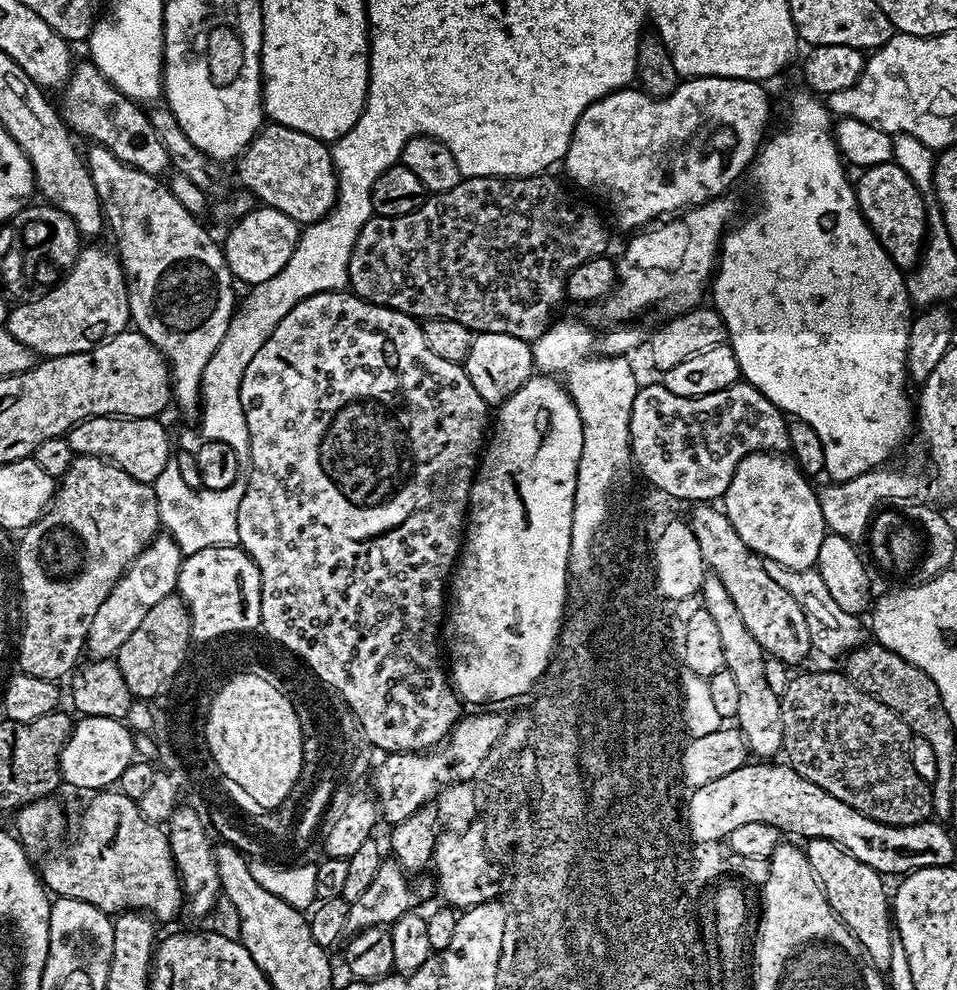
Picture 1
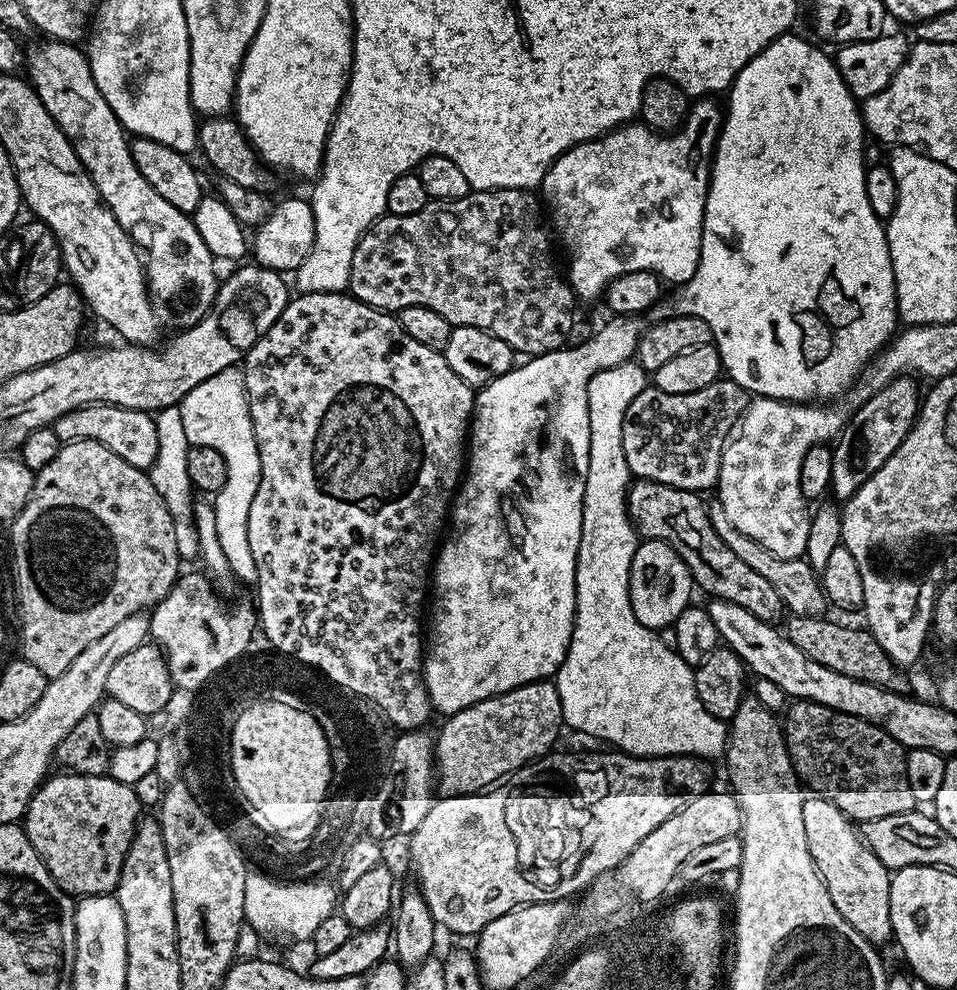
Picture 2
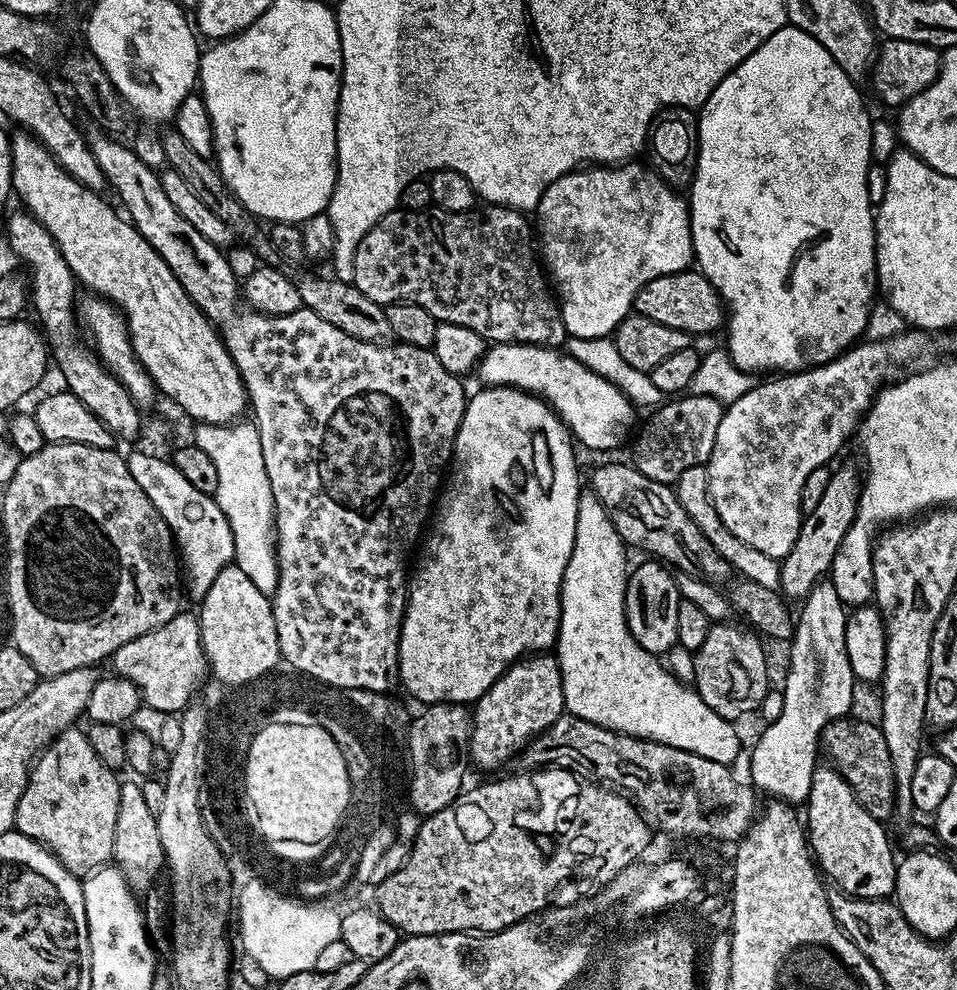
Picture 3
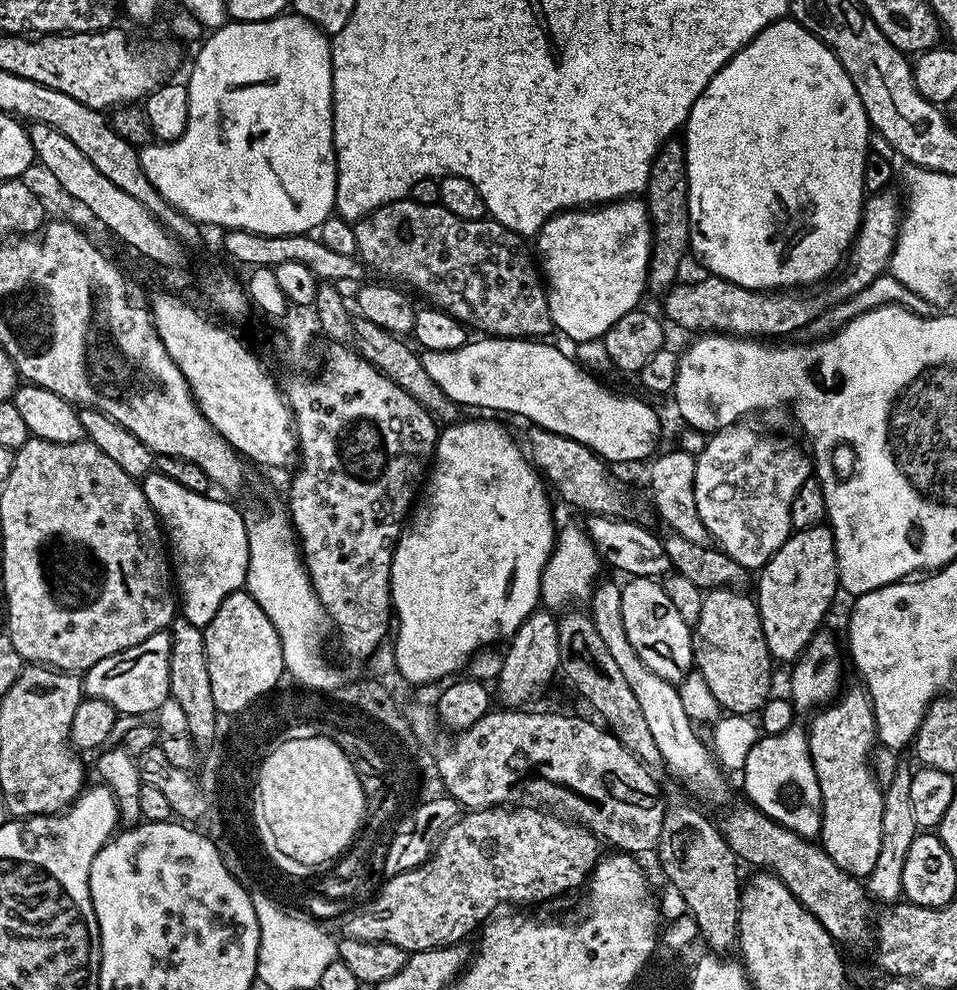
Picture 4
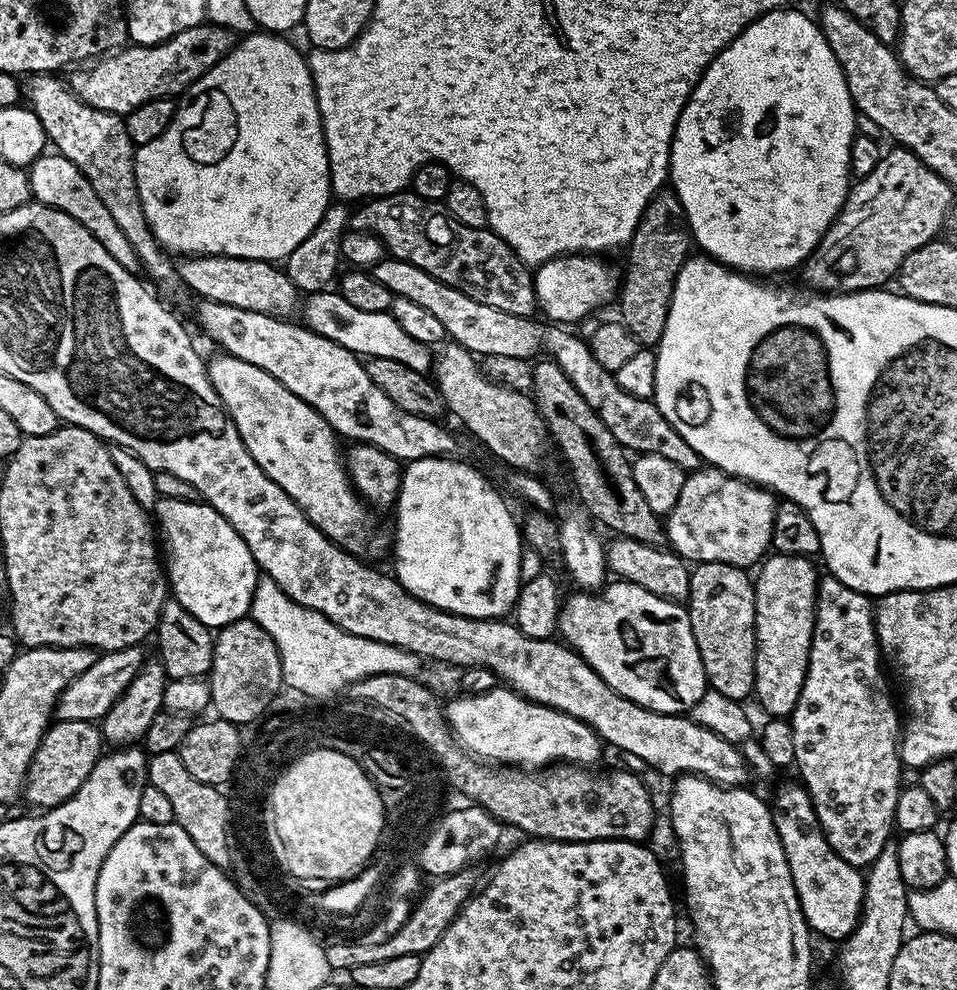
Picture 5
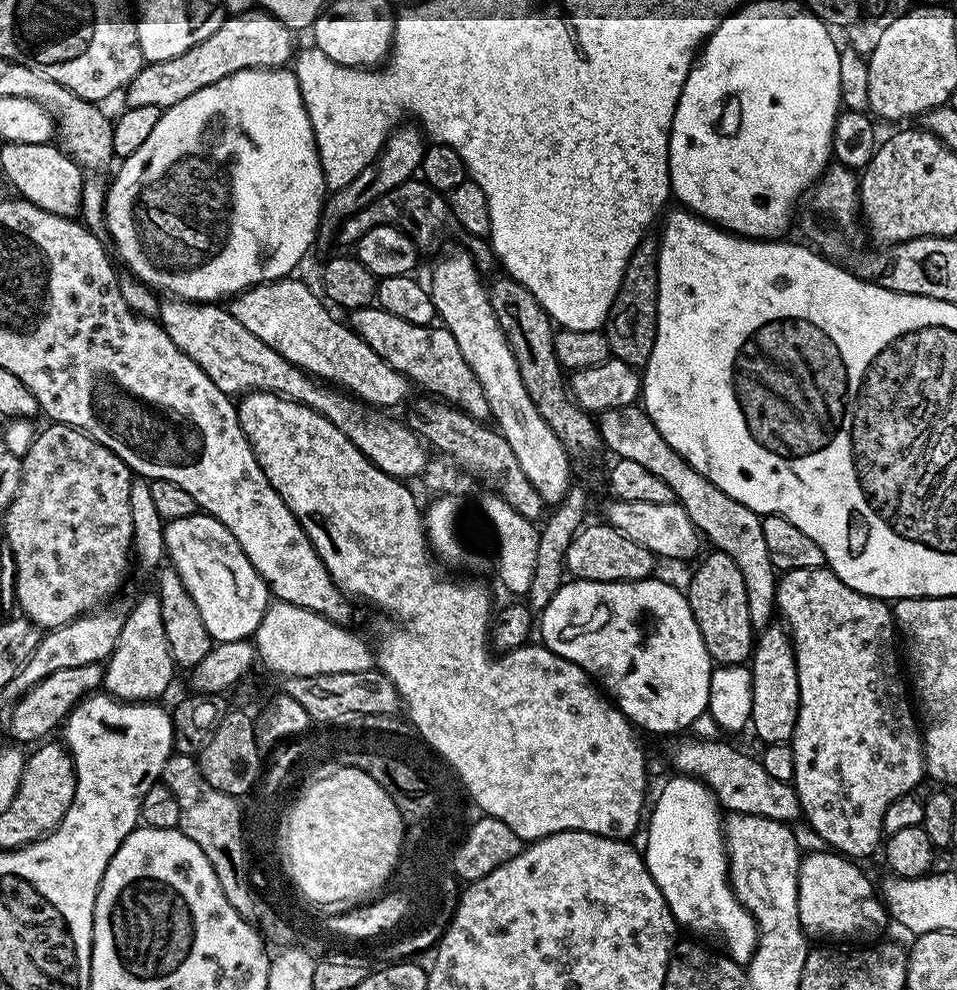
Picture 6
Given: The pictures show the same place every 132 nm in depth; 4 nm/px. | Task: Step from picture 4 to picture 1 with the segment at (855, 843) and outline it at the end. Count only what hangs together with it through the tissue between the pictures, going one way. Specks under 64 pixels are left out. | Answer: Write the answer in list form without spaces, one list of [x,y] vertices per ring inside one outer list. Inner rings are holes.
[[[829,840],[807,841],[806,855],[828,904],[835,910],[836,917],[852,931],[868,963],[877,970],[887,970],[894,924],[890,917],[890,892],[884,889],[885,877]]]

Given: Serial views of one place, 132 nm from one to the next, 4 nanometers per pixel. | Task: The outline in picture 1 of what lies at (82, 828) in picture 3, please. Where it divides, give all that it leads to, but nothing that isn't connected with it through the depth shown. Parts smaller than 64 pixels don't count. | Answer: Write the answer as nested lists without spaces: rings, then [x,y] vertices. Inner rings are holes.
[[[100,790],[84,808],[80,816],[80,833],[65,850],[64,856],[48,860],[42,867],[42,883],[49,893],[90,902],[98,910],[109,914],[139,910],[157,921],[172,920],[185,907],[186,897],[180,886],[180,873],[172,857],[167,831],[161,825],[151,824],[142,814],[139,803],[118,790]]]

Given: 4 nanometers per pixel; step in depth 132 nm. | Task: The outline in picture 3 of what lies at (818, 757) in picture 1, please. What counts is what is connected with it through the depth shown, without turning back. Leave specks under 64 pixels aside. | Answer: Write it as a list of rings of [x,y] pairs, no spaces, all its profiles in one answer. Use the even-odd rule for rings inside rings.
[[[845,716],[832,721],[822,731],[820,748],[826,754],[831,767],[852,787],[852,793],[858,802],[873,814],[895,813],[896,783],[893,766],[890,761],[890,750],[886,745],[885,735],[877,723],[864,720],[850,720]]]

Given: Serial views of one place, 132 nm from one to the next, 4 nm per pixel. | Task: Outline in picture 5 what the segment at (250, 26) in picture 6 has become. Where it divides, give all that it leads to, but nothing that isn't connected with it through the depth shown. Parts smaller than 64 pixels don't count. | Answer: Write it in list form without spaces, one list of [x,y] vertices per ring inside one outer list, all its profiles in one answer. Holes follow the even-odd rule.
[[[203,22],[174,34],[160,44],[129,43],[111,54],[99,57],[87,66],[69,71],[66,83],[72,93],[88,106],[125,117],[146,102],[176,98],[187,92],[199,76],[209,72],[233,47],[232,32],[220,25]]]

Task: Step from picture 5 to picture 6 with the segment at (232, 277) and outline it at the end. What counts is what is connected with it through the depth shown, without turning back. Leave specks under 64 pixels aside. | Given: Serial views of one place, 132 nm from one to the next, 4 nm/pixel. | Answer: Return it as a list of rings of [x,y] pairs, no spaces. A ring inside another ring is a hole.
[[[297,278],[253,284],[231,297],[230,311],[254,338],[262,338],[282,358],[309,376],[339,386],[357,401],[380,410],[400,404],[408,396],[410,381],[394,370],[347,323],[332,317],[333,309],[308,284]]]

